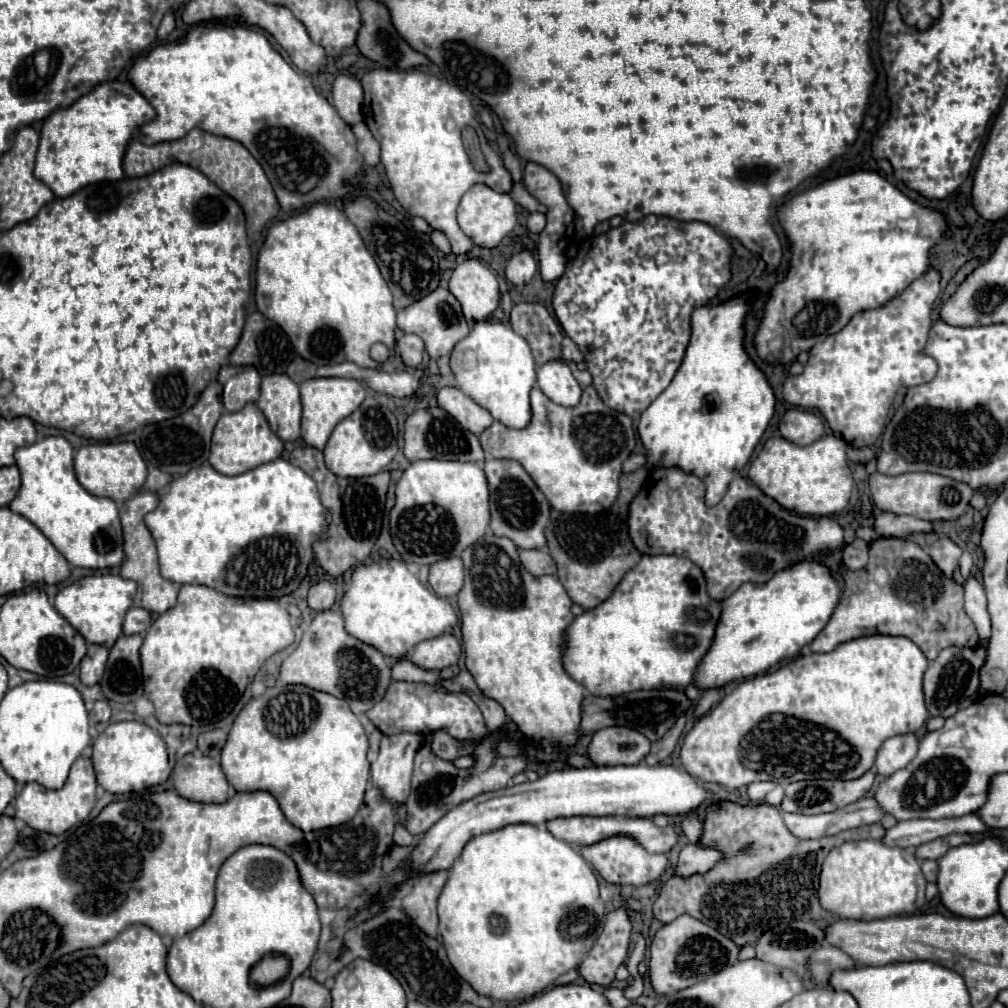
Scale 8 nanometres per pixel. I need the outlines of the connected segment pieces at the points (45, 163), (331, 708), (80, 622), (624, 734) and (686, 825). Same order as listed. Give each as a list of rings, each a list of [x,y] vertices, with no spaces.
[[[115,80],[95,86],[65,110],[53,112],[41,130],[35,176],[45,182],[55,196],[67,198],[87,184],[101,180],[123,180],[123,156],[135,132],[155,120],[155,110],[147,98],[129,82]]]
[[[277,684],[239,712],[221,752],[221,768],[237,792],[271,792],[285,818],[303,832],[311,832],[345,824],[357,814],[369,780],[367,748],[367,734],[343,698],[317,692],[309,686]]]
[[[115,574],[87,576],[65,586],[55,598],[55,608],[61,612],[61,616],[65,616],[65,620],[69,620],[69,624],[73,624],[73,628],[77,628],[77,632],[81,632],[87,642],[111,648],[123,634],[123,618],[133,606],[135,590],[137,584],[133,580],[125,580]]]
[[[625,726],[601,728],[589,744],[589,758],[597,764],[639,764],[651,750],[651,742],[637,730]]]
[[[687,816],[683,818],[681,822],[681,828],[683,828],[683,834],[689,838],[689,842],[697,842],[701,838],[701,832],[703,832],[703,824],[693,818],[693,816]]]

